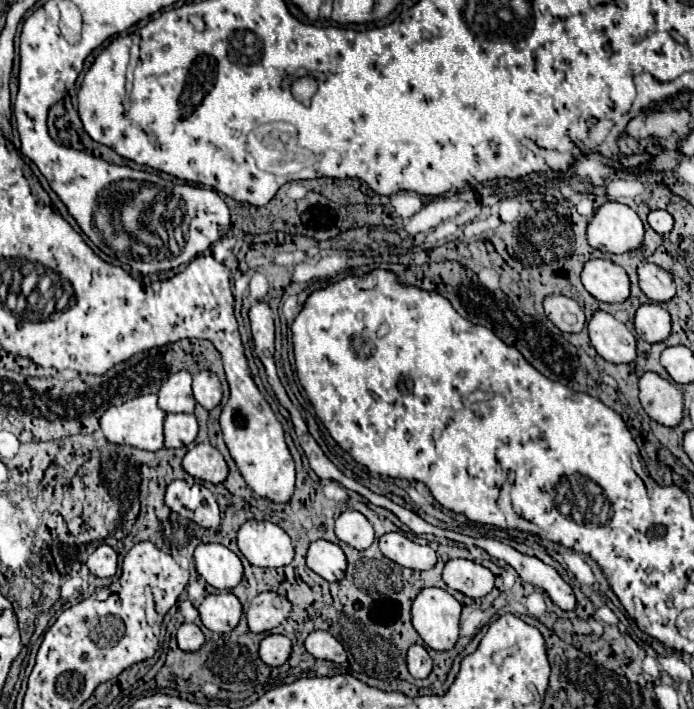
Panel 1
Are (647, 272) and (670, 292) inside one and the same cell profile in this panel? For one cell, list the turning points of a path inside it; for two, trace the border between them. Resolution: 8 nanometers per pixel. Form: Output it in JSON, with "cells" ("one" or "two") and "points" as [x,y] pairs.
{"cells":"one","points":[[663,290]]}

